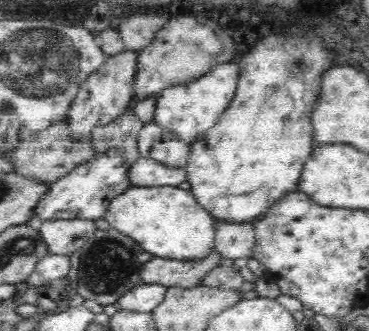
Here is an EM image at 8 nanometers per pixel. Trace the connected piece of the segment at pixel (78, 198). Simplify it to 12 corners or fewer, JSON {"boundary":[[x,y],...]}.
{"boundary":[[117,146],[55,180],[36,216],[102,218],[130,184]]}

